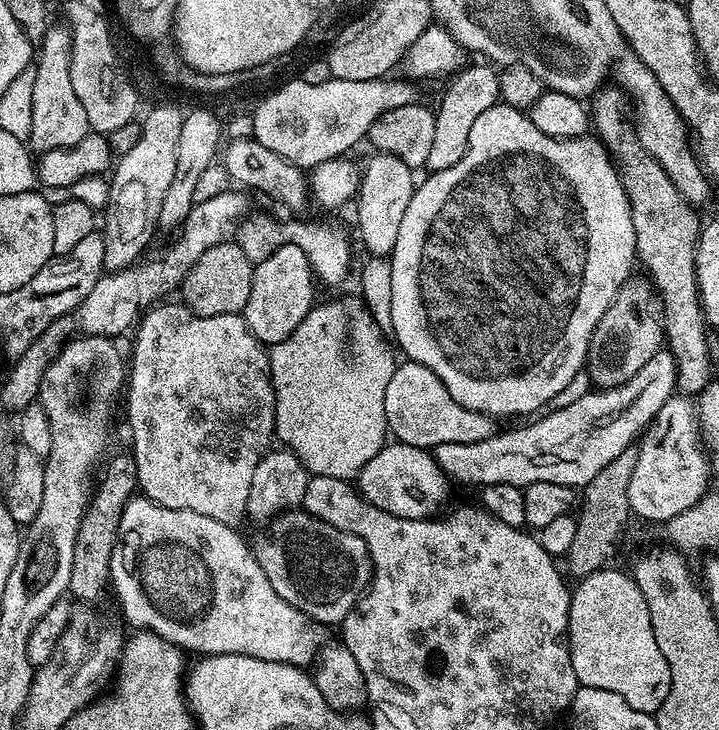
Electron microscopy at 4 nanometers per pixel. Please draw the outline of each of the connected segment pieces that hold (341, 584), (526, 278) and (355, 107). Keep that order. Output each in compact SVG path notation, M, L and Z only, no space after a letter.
M285 510L279 513L267 528L268 537L260 545L255 545L254 551L266 578L270 578L274 594L278 594L278 598L290 602L290 606L302 610L302 614L322 625L343 625L350 610L364 595L372 578L372 559L366 550L366 542L362 542L362 538L355 537L354 534L344 533L328 525L305 510Z
M498 102L475 120L466 154L462 154L454 166L425 177L424 181L421 179L415 185L410 206L406 206L406 214L402 214L400 233L390 253L392 336L395 347L401 353L404 351L403 355L415 364L434 370L434 374L442 378L446 390L450 390L454 402L470 410L493 418L539 413L540 407L548 406L556 394L566 390L567 384L575 376L581 375L588 359L588 348L592 345L592 335L598 322L602 322L602 314L610 310L610 302L614 302L618 290L634 272L634 222L630 218L630 202L616 172L616 165L603 144L591 135L576 136L572 140L555 140L534 126L527 111Z
M331 77L326 82L312 85L294 78L253 109L253 139L303 170L339 159L367 137L377 118L390 109L419 101L417 85L413 81L392 79L357 82Z

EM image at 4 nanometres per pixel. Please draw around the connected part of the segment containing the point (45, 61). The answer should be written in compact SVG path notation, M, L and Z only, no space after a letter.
M49 23L46 34L38 41L38 55L34 60L34 110L30 117L27 143L36 154L74 146L82 142L82 138L86 138L90 131L86 110L82 110L82 102L78 102L78 94L74 94L74 85L70 83L72 29L60 24Z

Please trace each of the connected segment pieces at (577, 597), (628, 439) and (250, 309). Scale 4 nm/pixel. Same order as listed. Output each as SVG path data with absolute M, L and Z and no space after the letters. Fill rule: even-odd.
M616 566L599 568L594 574L579 577L577 588L571 589L572 601L570 602L570 614L568 615L568 649L570 650L570 662L574 666L577 685L585 688L597 688L598 690L611 690L619 694L634 706L634 710L655 713L666 702L666 694L670 694L670 666L666 666L666 657L662 650L658 650L658 642L654 642L654 626L650 626L650 610L646 610L646 598L642 598L642 590L636 585L635 580L627 571L619 572Z
M667 348L656 351L641 370L633 372L625 383L614 384L604 390L590 390L582 398L566 408L549 411L546 416L537 417L530 426L522 426L514 431L496 432L482 442L440 443L432 450L439 468L451 481L464 484L506 485L526 488L534 482L555 482L558 485L583 488L603 466L618 457L622 450L631 447L633 442L647 429L658 410L675 393L677 380L677 360Z
M296 245L275 249L268 258L252 269L250 294L242 313L246 326L265 346L290 338L294 330L308 317L314 307L312 301L314 275L302 250Z

